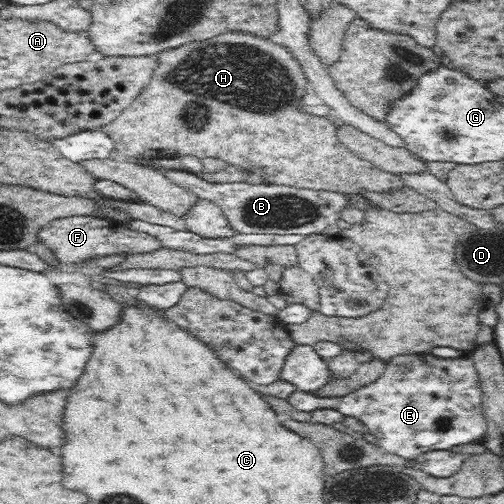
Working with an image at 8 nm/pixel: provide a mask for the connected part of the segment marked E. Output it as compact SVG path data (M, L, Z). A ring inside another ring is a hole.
M410 354L410 355L400 355L396 356L396 358L390 359L385 363L385 369L382 374L372 382L361 386L354 390L354 392L350 392L346 396L342 396L340 398L316 398L312 396L311 393L304 392L296 392L287 398L287 401L290 403L292 408L296 408L296 410L300 410L302 412L308 412L309 410L319 409L319 408L329 408L330 410L335 410L339 412L342 417L354 417L360 424L362 424L363 428L367 430L367 433L370 436L374 436L376 438L376 446L379 449L382 449L384 453L396 455L399 458L404 459L404 461L413 462L416 458L423 453L430 452L432 450L449 450L450 447L454 445L467 443L470 441L476 441L480 439L485 433L486 421L485 418L481 414L481 398L482 393L479 389L479 382L477 379L477 374L475 373L472 361L468 357L456 358L452 360L442 360L441 358L436 358L430 354Z

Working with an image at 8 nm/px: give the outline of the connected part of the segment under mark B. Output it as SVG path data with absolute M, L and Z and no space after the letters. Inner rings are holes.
M162 169L167 178L177 186L193 193L196 198L210 200L214 205L220 208L220 211L227 219L227 224L232 231L232 235L237 234L277 234L288 235L297 234L300 236L309 236L321 234L327 226L335 224L339 219L338 210L342 210L349 201L342 193L327 192L324 190L310 190L308 188L295 188L294 186L282 186L280 184L256 184L250 185L245 182L240 183L208 183L198 178L194 173L186 171L172 171Z

